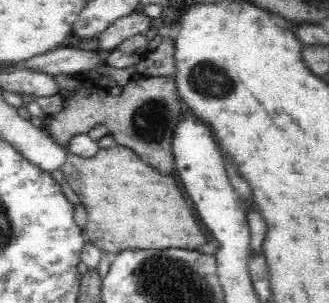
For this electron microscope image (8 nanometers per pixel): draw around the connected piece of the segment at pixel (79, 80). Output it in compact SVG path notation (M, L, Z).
M54 75L55 83L60 91L67 90L69 98L65 100L60 112L49 115L46 123L49 126L48 134L62 147L66 147L77 135L87 133L94 125L102 123L110 129L110 135L118 145L124 145L132 149L146 164L157 169L166 176L172 174L175 162L171 151L173 128L184 116L186 109L183 102L177 96L172 75L161 77L142 77L139 80L130 81L122 88L119 96L111 96L103 88L94 88L85 85L84 78L78 75Z

